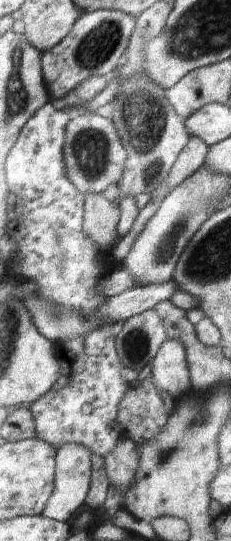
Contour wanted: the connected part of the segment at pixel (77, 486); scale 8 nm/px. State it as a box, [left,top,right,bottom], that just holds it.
[44,443,93,522]

